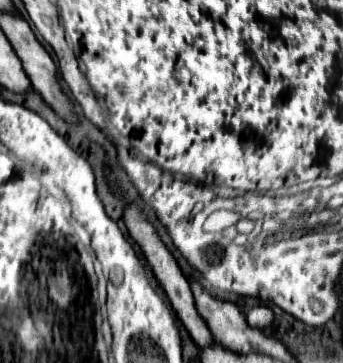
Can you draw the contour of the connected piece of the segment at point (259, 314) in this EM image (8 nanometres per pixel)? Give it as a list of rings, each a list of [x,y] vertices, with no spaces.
[[[258,305],[258,307],[254,307],[254,309],[248,311],[246,319],[248,319],[248,325],[250,325],[250,327],[264,329],[264,327],[268,327],[268,325],[272,323],[274,313],[272,313],[272,309],[268,309],[268,307],[264,307],[264,305]]]

